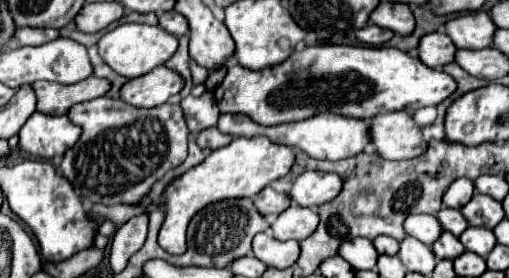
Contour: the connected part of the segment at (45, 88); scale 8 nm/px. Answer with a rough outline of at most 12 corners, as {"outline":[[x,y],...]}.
{"outline":[[106,79],[72,85],[34,81],[36,111],[64,115],[72,105],[106,95]]}

